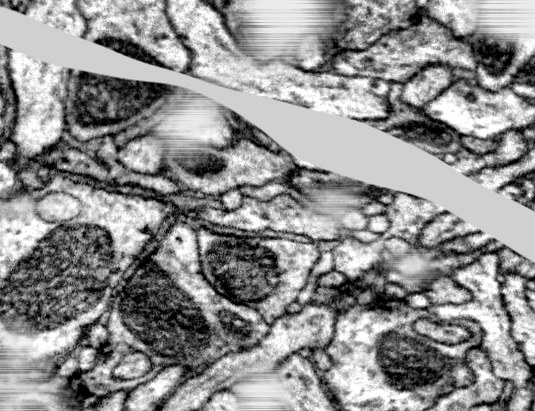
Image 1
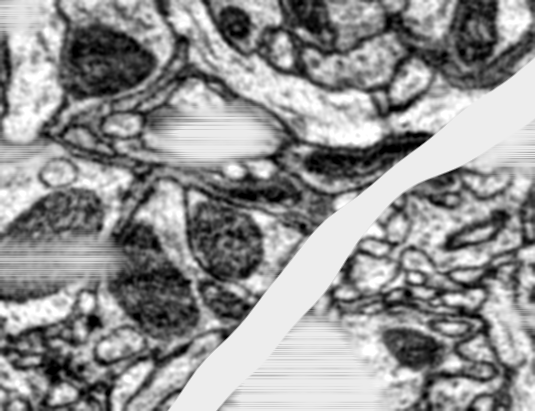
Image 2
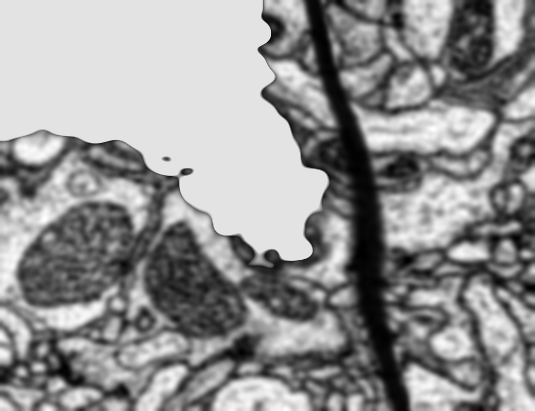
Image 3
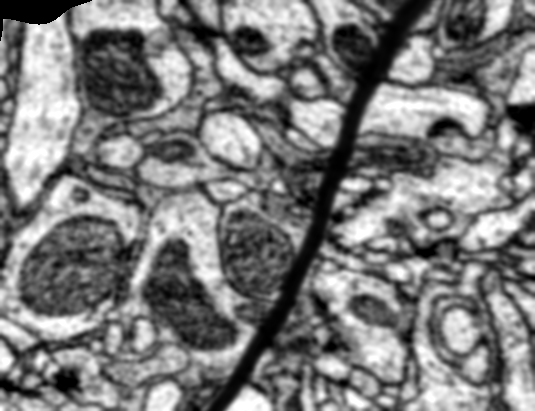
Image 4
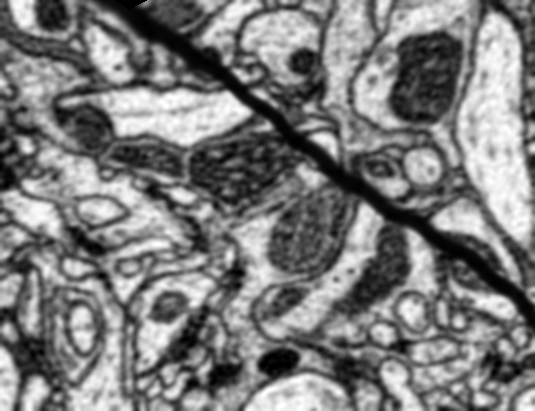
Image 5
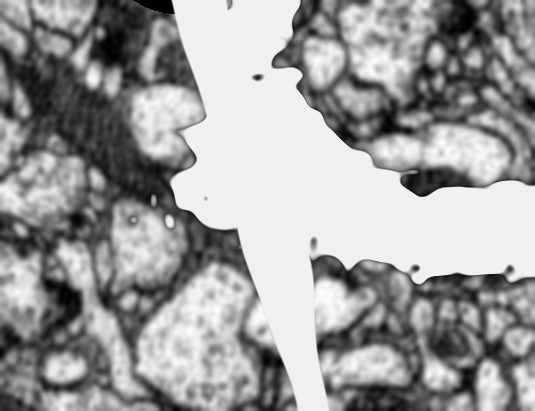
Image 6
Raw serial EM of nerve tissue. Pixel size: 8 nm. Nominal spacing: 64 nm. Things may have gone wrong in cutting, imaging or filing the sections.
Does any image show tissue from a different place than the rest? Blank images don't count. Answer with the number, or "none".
6

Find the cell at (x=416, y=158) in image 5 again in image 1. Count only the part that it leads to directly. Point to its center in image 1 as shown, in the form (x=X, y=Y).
(x=144, y=154)

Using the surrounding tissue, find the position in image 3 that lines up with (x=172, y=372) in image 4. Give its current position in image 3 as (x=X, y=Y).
(x=173, y=355)

